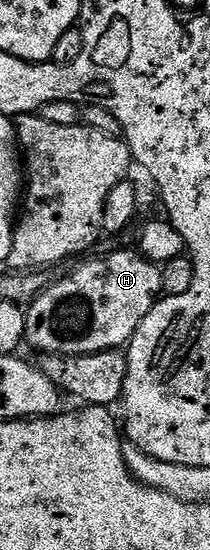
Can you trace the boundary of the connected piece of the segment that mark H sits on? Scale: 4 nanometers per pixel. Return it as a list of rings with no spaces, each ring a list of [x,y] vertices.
[[[135,249],[116,250],[105,258],[92,258],[84,262],[73,274],[45,285],[37,298],[33,298],[26,313],[26,342],[40,354],[101,354],[103,350],[120,350],[131,342],[138,324],[146,320],[150,308],[162,297],[162,272]]]

